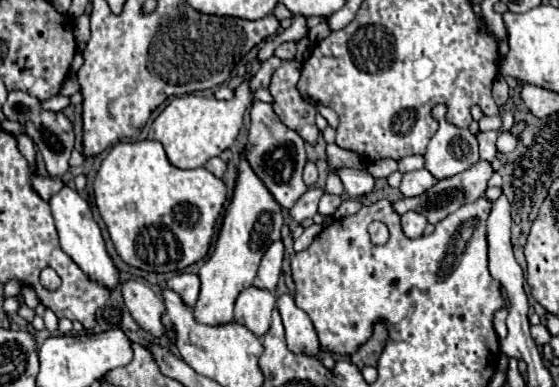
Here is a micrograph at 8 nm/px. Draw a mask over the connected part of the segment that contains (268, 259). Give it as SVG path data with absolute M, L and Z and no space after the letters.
M275 241L271 243L271 247L265 251L261 265L259 265L259 273L253 281L253 287L259 289L275 289L279 275L281 275L281 261L283 261L283 243Z

